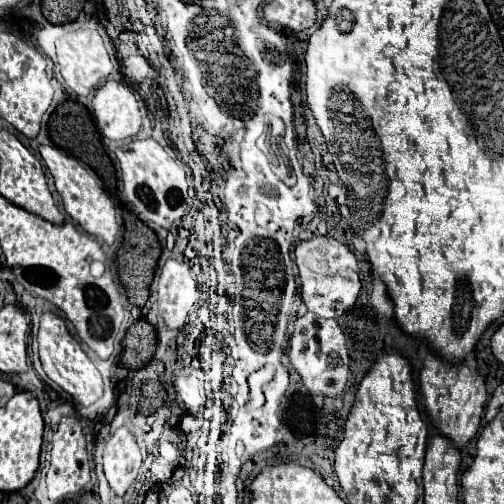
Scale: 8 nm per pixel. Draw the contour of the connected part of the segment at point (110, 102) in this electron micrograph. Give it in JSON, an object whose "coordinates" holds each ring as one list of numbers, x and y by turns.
{"coordinates":[[106,81,94,95,98,129,112,141,134,137,140,131,142,115,134,91,126,83]]}

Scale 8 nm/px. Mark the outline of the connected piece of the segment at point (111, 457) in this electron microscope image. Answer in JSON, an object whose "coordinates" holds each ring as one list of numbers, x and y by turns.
{"coordinates":[[126,427,118,429,104,447,104,475,116,495,122,497,128,491,136,479,140,463,142,455,134,441,134,435]]}

